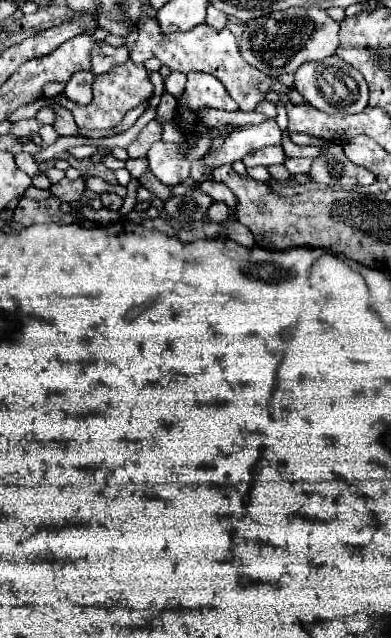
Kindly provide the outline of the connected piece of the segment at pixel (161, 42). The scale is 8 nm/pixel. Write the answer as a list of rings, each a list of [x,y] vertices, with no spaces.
[[[142,18],[138,22],[138,40],[130,48],[130,58],[134,62],[144,62],[152,56],[162,60],[162,64],[168,66],[170,70],[178,70],[184,74],[196,70],[216,76],[244,112],[252,112],[254,106],[264,100],[264,94],[270,92],[270,78],[256,70],[254,66],[250,66],[240,56],[238,42],[228,28],[212,30],[208,24],[198,24],[188,32],[174,32],[170,36],[162,36],[156,18]]]

